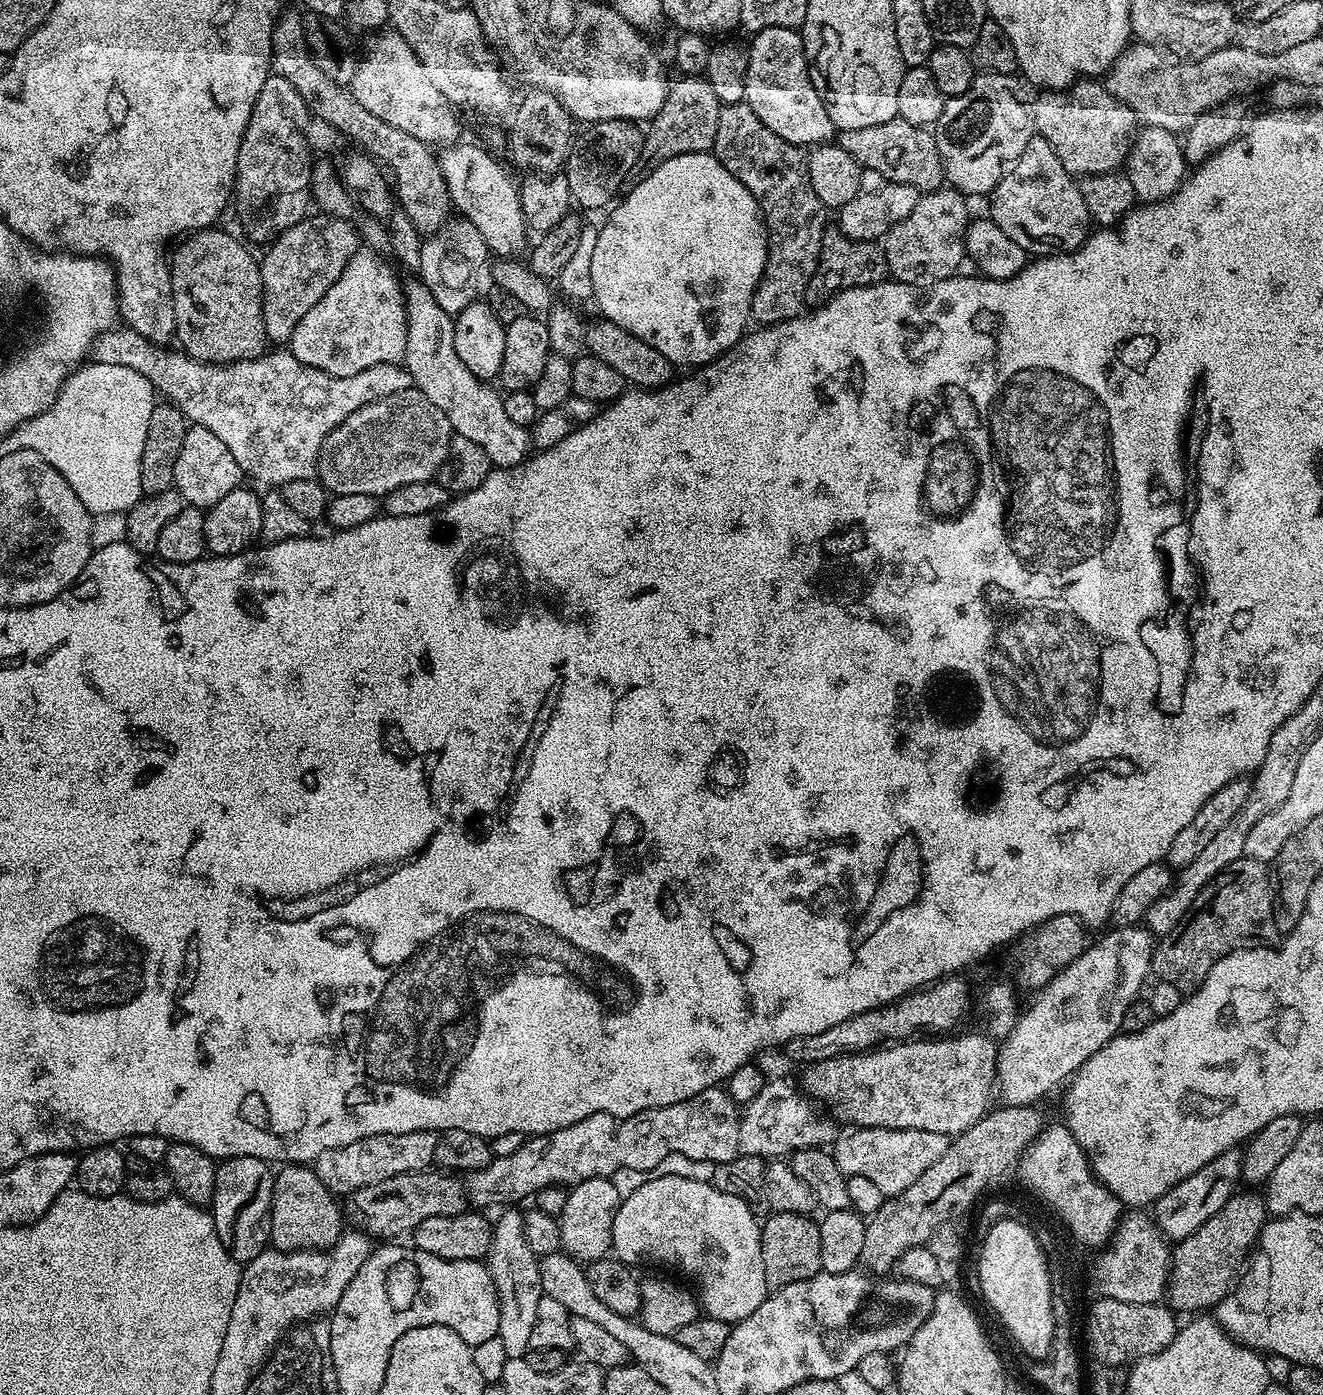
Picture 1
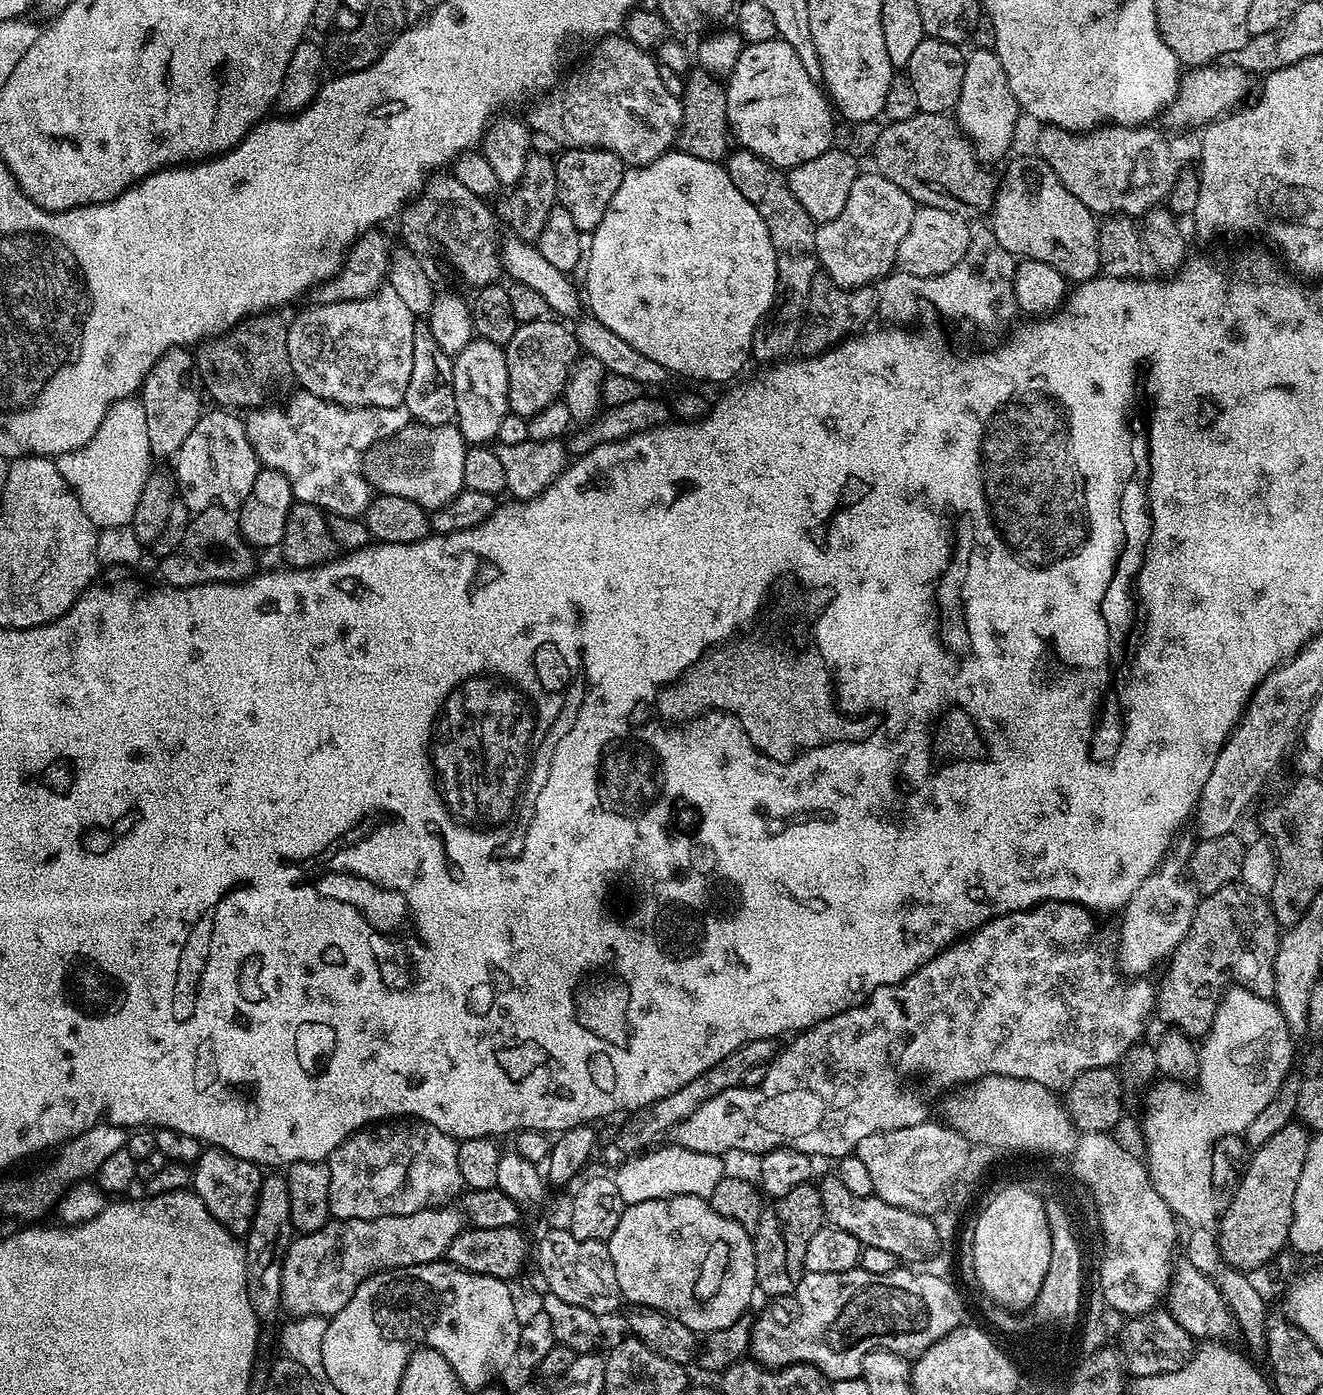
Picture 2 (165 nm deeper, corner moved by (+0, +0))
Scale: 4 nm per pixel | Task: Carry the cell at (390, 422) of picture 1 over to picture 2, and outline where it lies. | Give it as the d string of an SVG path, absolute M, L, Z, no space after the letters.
M413 422L367 453L368 483L377 493L410 498L410 502L418 502L426 510L444 508L465 489L462 469L468 450L469 445L455 423L432 428Z

